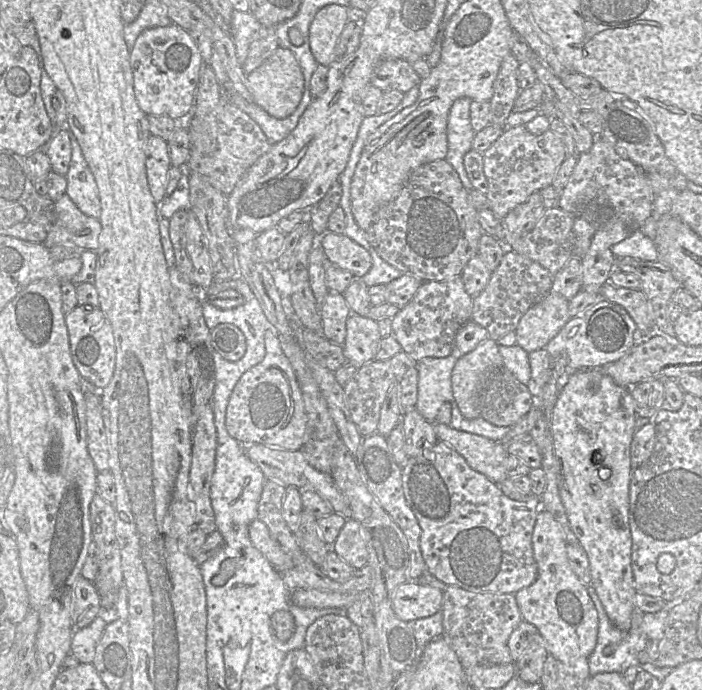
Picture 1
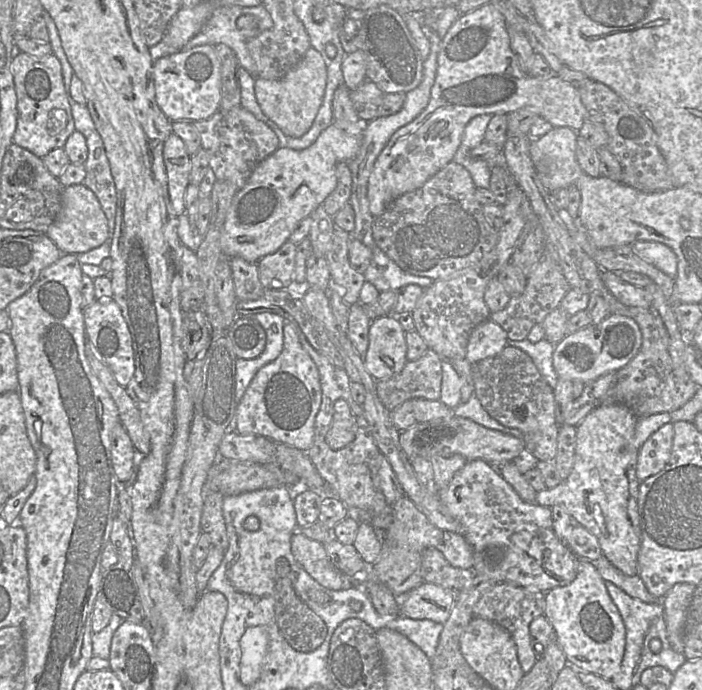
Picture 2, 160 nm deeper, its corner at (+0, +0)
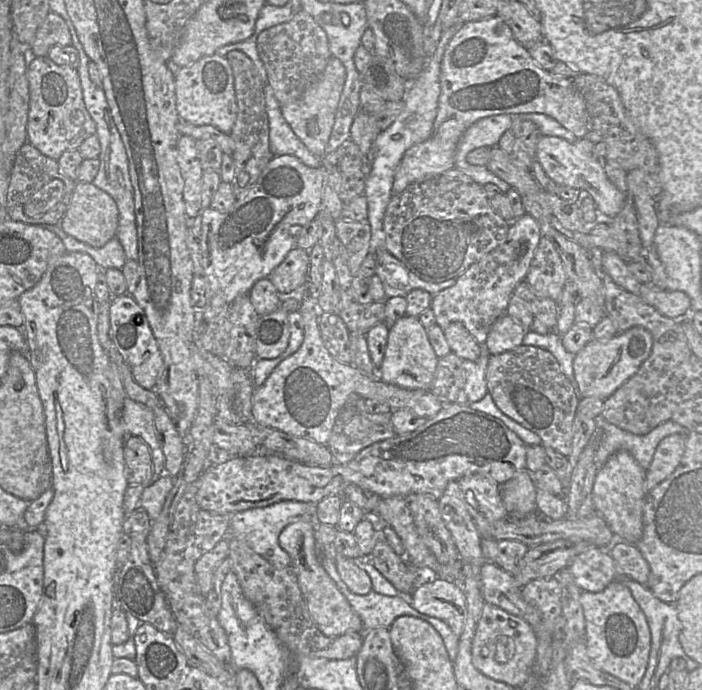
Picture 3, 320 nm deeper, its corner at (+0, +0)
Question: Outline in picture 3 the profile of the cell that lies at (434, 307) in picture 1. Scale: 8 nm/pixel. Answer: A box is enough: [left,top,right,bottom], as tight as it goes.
[430,214,541,345]

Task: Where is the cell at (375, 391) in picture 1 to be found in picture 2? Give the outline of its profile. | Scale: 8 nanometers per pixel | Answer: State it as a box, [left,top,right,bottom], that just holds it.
[376,349,443,412]

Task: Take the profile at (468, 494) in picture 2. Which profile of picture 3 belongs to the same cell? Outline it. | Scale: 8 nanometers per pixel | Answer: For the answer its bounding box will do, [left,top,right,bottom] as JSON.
[567,548,622,592]

